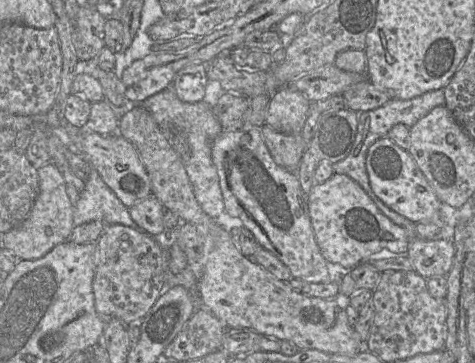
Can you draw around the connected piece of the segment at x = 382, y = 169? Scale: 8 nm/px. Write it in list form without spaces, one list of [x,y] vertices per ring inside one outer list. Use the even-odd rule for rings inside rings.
[[[389,137],[378,139],[368,149],[366,171],[373,193],[394,212],[413,223],[429,222],[438,216],[441,202],[433,188],[409,152],[401,149]]]

